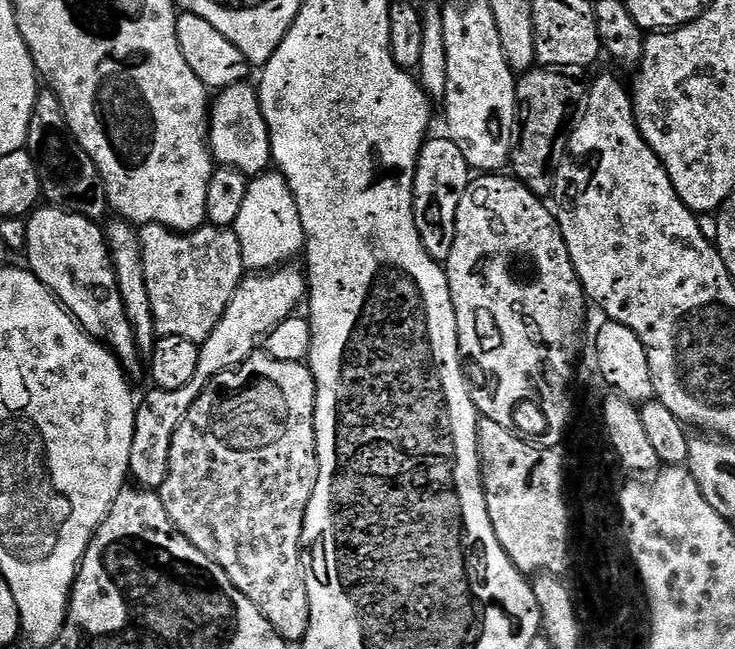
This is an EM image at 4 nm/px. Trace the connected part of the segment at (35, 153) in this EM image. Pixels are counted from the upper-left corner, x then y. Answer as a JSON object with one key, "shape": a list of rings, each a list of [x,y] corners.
{"shape":[[[47,86],[41,87],[36,94],[34,114],[30,114],[30,134],[26,151],[38,170],[41,197],[51,207],[77,212],[87,220],[97,222],[103,221],[109,215],[106,186],[102,182],[98,166],[94,166],[90,154],[86,154],[86,150],[82,150],[80,143],[74,138],[58,94]]]}

